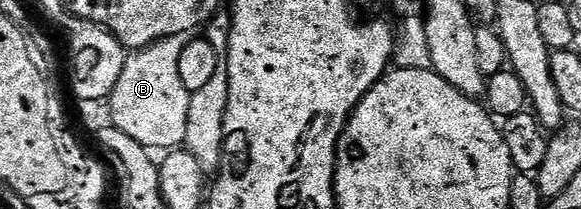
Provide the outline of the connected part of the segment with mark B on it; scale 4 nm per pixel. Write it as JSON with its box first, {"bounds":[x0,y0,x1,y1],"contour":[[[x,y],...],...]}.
{"bounds":[110,33,192,152],"contour":[[[176,33],[131,53],[124,71],[110,94],[111,125],[125,132],[146,149],[166,152],[181,147],[187,136],[188,104],[191,94],[181,81],[180,57],[192,39],[191,33]]]}

